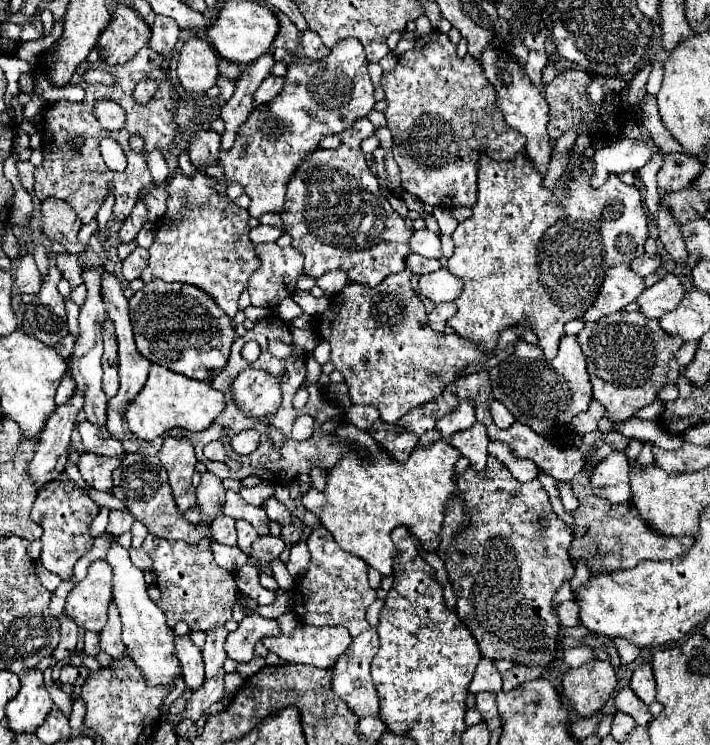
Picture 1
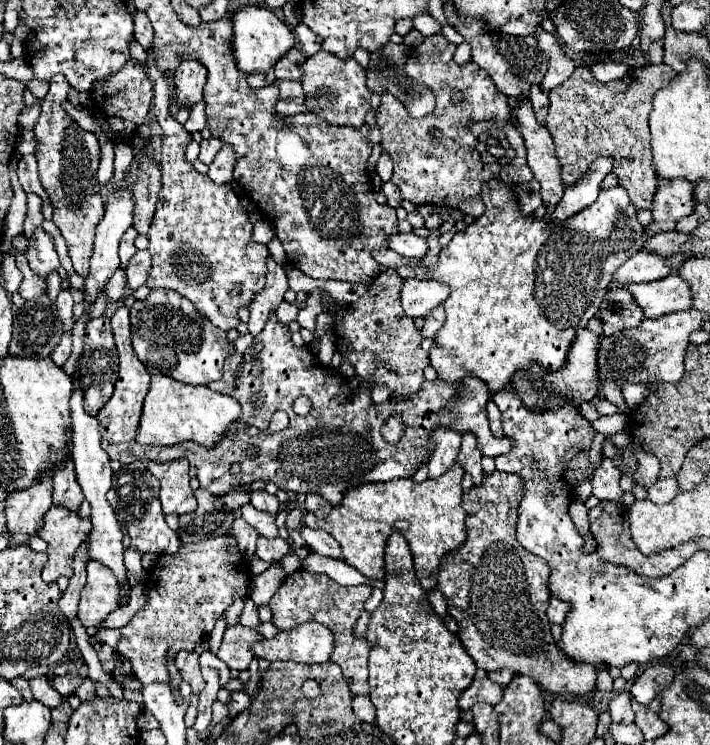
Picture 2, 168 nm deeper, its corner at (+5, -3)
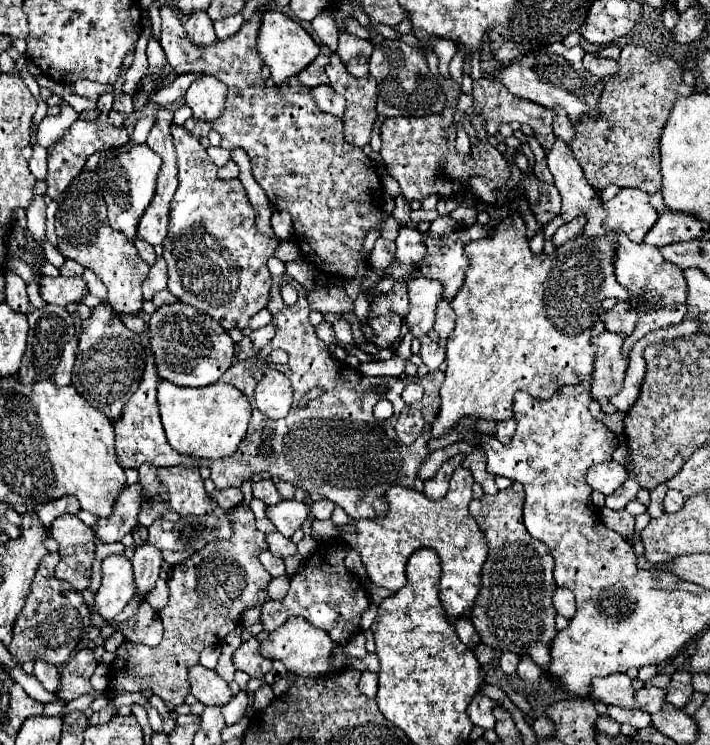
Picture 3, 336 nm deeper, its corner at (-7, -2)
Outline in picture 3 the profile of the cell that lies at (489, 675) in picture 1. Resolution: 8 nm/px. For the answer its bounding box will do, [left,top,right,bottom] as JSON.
[466,693,500,729]

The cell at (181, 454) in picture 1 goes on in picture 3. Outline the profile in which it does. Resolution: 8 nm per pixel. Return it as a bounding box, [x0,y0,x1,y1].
[158,467,212,517]

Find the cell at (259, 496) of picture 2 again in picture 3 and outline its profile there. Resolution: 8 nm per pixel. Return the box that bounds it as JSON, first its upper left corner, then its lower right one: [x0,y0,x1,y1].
[252,479,282,505]

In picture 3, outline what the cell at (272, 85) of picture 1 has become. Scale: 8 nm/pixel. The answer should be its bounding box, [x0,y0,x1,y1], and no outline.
[310,85,346,117]

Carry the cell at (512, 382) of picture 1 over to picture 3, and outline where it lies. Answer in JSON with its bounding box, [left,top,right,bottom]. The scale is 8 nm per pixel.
[590,331,626,399]

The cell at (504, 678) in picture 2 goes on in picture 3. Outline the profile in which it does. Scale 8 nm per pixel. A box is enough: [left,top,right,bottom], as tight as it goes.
[500,653,520,675]

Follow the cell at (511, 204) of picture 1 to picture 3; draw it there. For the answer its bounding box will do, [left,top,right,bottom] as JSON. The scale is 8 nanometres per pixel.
[434,189,658,437]

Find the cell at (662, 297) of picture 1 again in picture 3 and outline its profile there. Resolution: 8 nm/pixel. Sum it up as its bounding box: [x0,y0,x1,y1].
[602,301,638,335]

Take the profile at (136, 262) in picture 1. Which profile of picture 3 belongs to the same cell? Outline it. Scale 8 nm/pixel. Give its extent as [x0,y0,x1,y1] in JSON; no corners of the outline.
[142,257,168,301]

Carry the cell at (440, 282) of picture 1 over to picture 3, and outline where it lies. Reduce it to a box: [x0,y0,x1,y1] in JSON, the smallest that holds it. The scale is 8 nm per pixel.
[406,277,442,337]

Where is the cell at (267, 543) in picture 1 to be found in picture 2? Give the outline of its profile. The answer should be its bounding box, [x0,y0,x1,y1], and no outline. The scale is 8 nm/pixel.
[256,536,290,560]

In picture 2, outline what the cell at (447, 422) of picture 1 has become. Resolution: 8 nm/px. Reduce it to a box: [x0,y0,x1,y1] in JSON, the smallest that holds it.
[428,426,462,478]

